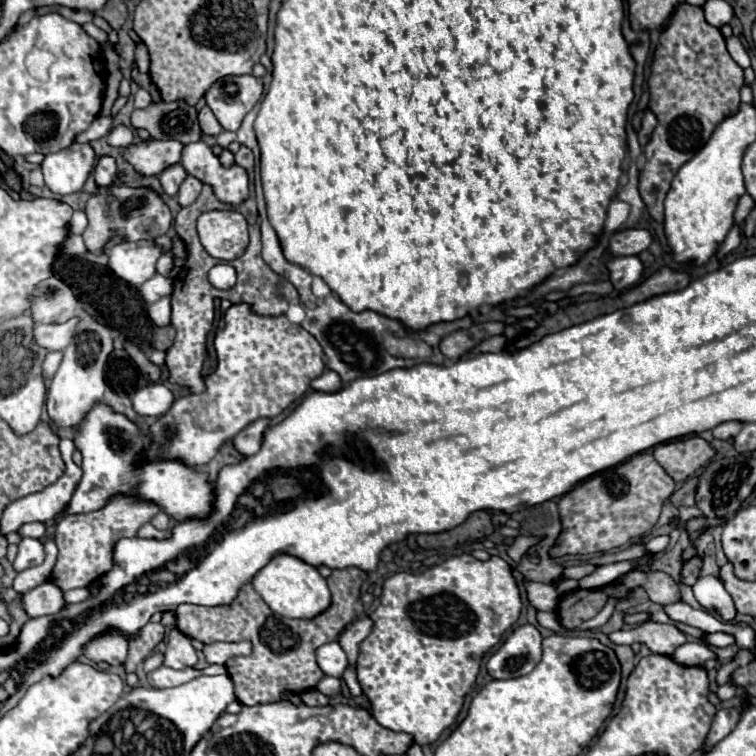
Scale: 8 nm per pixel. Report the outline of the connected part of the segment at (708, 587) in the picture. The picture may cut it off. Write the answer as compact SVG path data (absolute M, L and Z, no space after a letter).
M716 576L698 578L698 582L694 584L694 596L700 602L700 606L706 608L708 612L716 612L726 622L734 620L736 616L734 602L726 592L722 580L718 580Z

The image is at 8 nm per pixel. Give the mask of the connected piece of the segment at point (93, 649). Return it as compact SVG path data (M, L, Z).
M116 632L98 636L86 646L86 658L92 662L108 662L110 666L122 666L126 662L126 652L128 640Z

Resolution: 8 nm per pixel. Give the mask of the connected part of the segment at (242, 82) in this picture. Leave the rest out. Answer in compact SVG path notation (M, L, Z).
M252 74L226 76L214 82L204 98L224 130L238 130L244 116L260 100L262 90L262 80Z

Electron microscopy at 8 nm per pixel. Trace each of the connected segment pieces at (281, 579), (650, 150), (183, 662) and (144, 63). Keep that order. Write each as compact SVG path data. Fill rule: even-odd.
M288 554L276 556L270 564L266 564L254 576L252 586L276 614L286 618L312 620L314 616L322 614L326 608L330 608L330 588L326 584L326 578L322 578L314 566L304 564L300 558Z
M680 2L670 18L670 24L660 34L648 80L648 108L656 114L658 126L644 148L646 166L640 172L638 190L648 214L656 222L664 220L664 198L670 190L674 174L708 142L714 128L730 112L738 110L742 86L744 70L728 54L720 30L706 24L700 6Z
M178 630L168 632L166 650L164 650L164 664L174 670L182 670L194 666L198 662L198 654L192 646L192 640Z
M144 42L136 44L136 66L140 72L150 72L150 54Z

